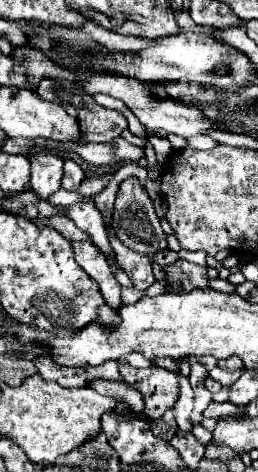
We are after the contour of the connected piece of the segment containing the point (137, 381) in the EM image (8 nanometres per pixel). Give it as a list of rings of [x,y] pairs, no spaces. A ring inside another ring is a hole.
[[[128,363],[120,365],[120,373],[130,387],[142,393],[144,403],[146,403],[144,413],[150,419],[158,419],[168,409],[174,407],[178,399],[178,381],[180,381],[178,373],[156,367],[156,365],[148,369],[134,369]]]

